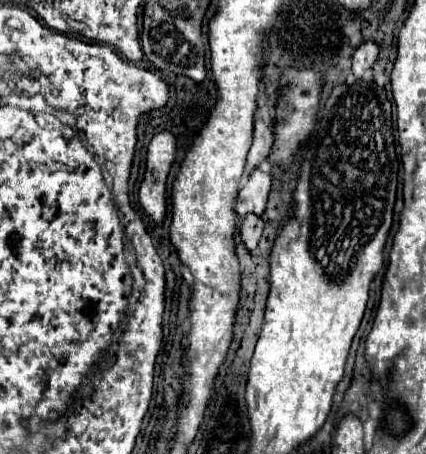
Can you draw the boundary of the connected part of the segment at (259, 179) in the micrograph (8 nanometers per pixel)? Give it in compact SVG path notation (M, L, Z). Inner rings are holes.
M255 168L247 176L243 188L239 190L237 204L235 204L237 214L239 216L245 216L249 212L263 214L269 190L271 190L271 174L265 172L265 170L261 170L261 168Z

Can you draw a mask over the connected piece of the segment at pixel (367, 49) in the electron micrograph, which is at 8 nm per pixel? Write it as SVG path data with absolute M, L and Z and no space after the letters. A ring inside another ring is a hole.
M363 42L353 54L353 74L357 80L363 78L363 72L375 64L379 56L379 48L375 42Z

